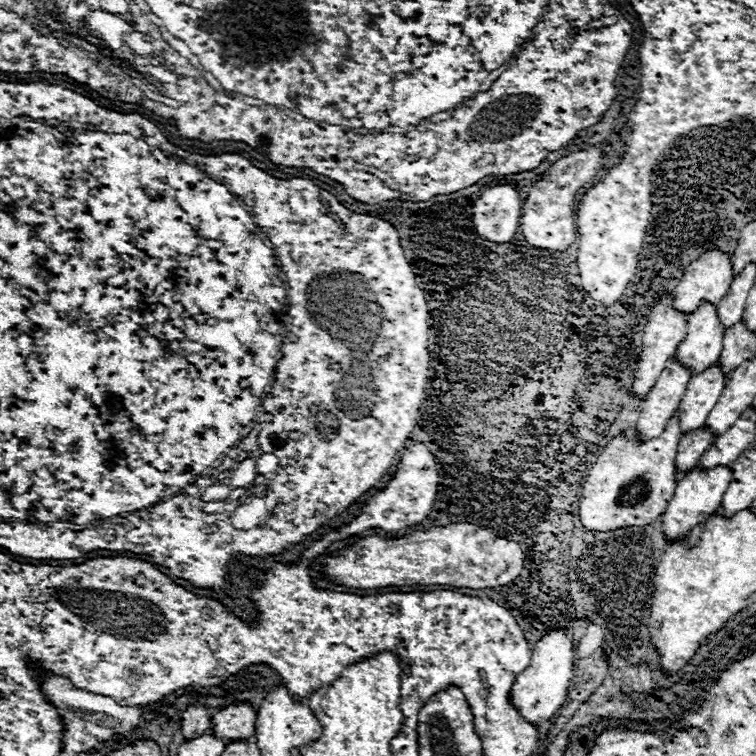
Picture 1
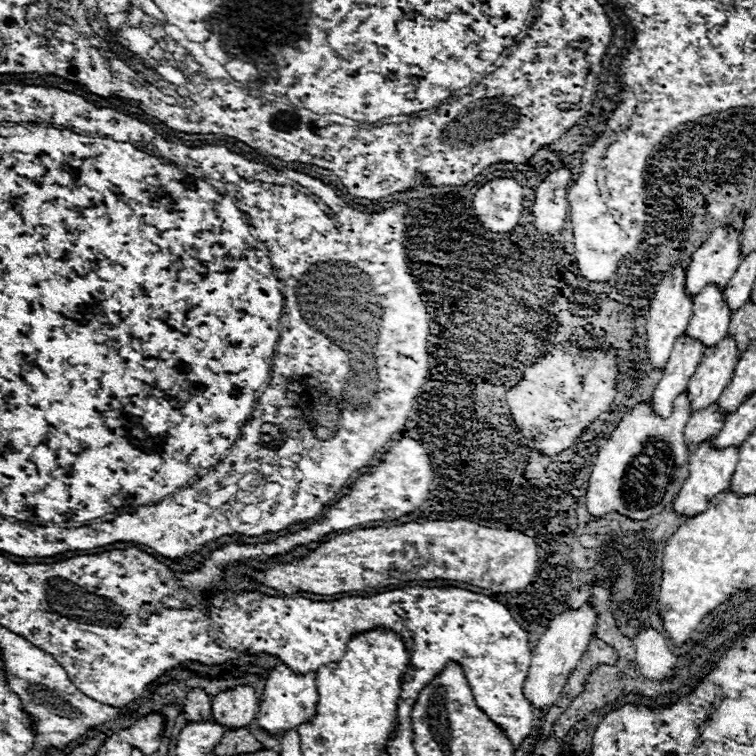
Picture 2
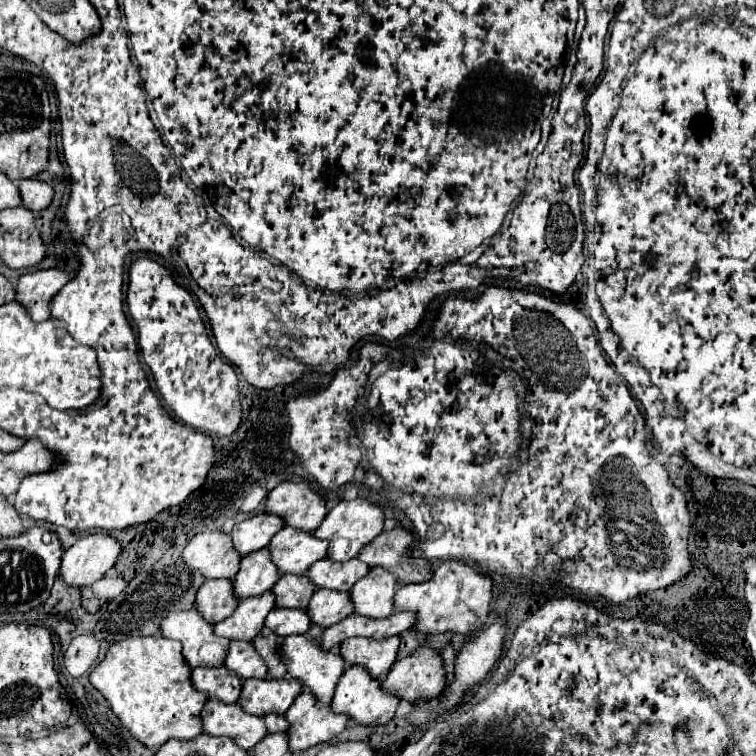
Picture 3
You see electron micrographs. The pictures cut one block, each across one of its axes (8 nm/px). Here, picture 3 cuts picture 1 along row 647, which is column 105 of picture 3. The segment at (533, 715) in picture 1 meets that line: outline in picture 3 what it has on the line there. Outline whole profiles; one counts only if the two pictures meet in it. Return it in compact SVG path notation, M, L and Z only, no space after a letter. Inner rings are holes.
M110 534L84 536L64 552L58 576L74 588L92 586L116 564L118 554L120 546Z

